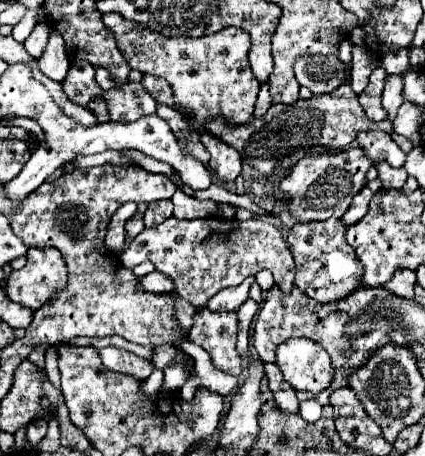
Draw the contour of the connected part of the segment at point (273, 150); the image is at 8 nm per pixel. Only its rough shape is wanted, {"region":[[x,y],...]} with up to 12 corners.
{"region":[[349,85],[271,105],[263,119],[207,127],[265,177],[309,149],[343,151],[359,131],[393,133]]}

